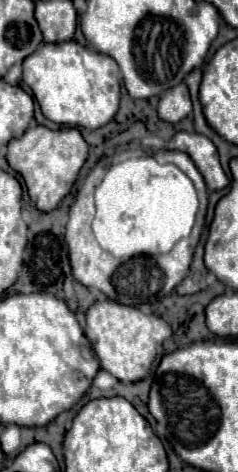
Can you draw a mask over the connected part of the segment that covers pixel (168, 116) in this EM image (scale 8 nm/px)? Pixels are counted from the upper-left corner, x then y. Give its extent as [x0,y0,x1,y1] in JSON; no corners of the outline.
[158,82,192,124]

